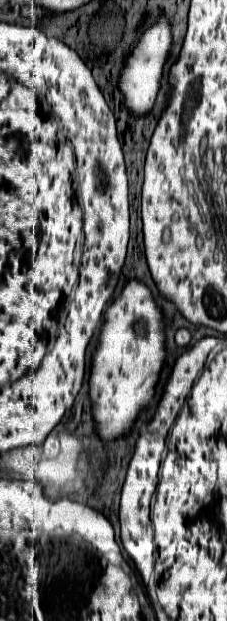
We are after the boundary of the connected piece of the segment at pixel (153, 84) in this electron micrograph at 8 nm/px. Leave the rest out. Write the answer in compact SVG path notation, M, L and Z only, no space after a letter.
M161 17L153 27L143 31L135 51L127 57L123 73L121 73L121 93L125 95L125 103L131 109L133 115L145 115L153 109L157 91L159 91L159 81L161 81L161 69L167 61L171 47L171 27L165 17Z

